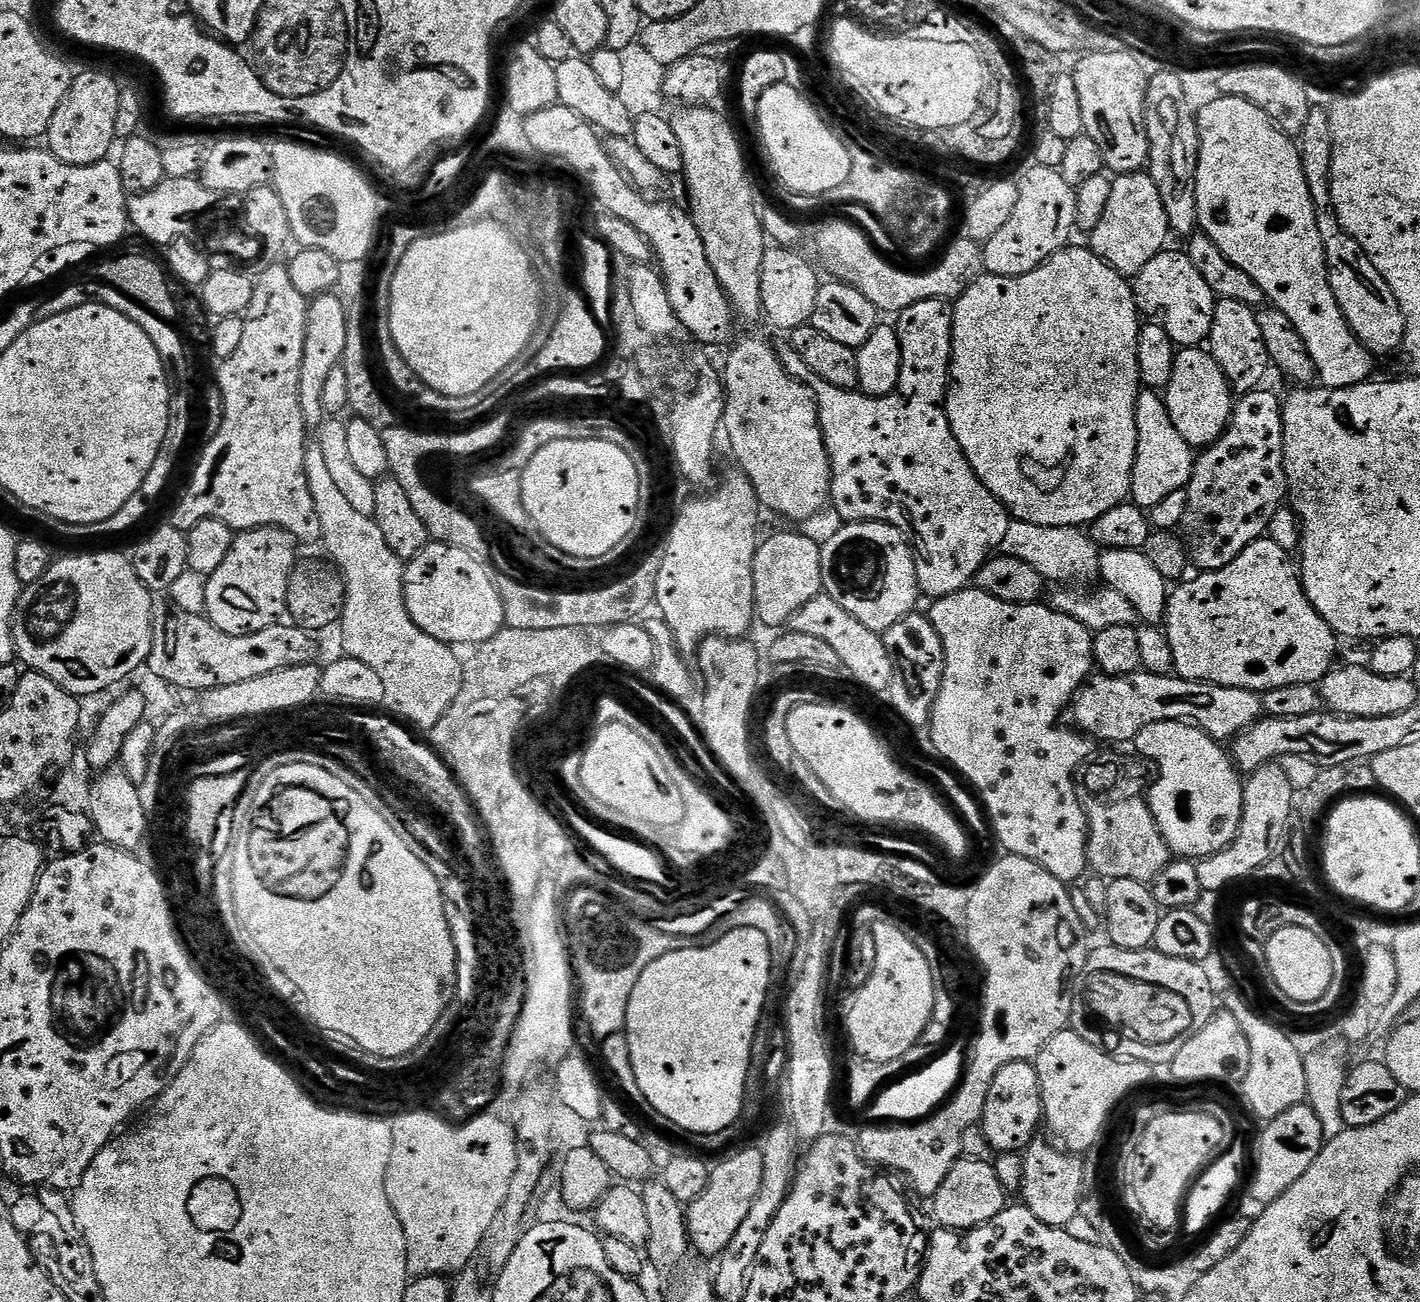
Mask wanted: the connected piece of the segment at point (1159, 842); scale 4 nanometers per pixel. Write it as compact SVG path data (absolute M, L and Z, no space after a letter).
M1112 752L1102 756L1097 755L1084 769L1080 776L1080 803L1084 806L1089 825L1088 862L1091 871L1104 880L1121 880L1130 878L1132 881L1142 881L1150 884L1171 863L1172 855L1168 844L1154 822L1145 797L1134 798L1143 793L1148 782L1146 778L1147 765L1139 759L1130 760Z

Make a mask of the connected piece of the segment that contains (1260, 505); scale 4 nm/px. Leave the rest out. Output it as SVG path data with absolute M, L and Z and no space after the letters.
M1257 390L1243 393L1235 401L1232 410L1232 420L1228 424L1228 429L1222 434L1222 438L1218 438L1218 442L1214 442L1209 448L1203 449L1196 457L1196 465L1186 489L1188 505L1184 515L1182 535L1184 543L1188 545L1188 555L1191 563L1195 567L1197 564L1197 569L1200 572L1213 572L1214 570L1222 570L1222 566L1230 566L1230 562L1234 562L1234 558L1238 558L1238 554L1242 554L1242 550L1246 550L1246 546L1250 546L1255 540L1261 539L1271 529L1272 520L1276 517L1276 513L1285 507L1284 499L1287 496L1289 499L1290 489L1288 487L1288 479L1286 478L1286 470L1284 469L1284 405L1281 397L1278 398L1274 393L1264 391Z

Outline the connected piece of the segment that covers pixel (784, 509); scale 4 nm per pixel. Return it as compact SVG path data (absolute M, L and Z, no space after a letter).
M744 340L728 356L728 361L724 364L722 371L722 383L724 385L724 418L722 421L723 431L728 431L728 444L732 447L732 452L736 455L736 460L740 463L739 471L747 476L748 481L754 486L756 497L760 499L761 505L772 512L777 512L780 516L785 516L788 520L803 522L809 520L814 514L825 511L829 507L832 495L832 463L828 457L828 451L824 445L824 435L820 429L820 419L816 409L816 399L812 397L812 391L808 386L795 380L782 366L777 349L771 348L764 340Z

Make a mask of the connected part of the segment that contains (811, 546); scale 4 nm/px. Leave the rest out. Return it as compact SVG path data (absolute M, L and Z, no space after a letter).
M800 530L766 536L757 543L756 557L752 563L756 620L768 628L780 630L791 625L792 619L798 610L802 610L802 606L806 606L806 602L821 595L824 587L821 545L806 538Z

